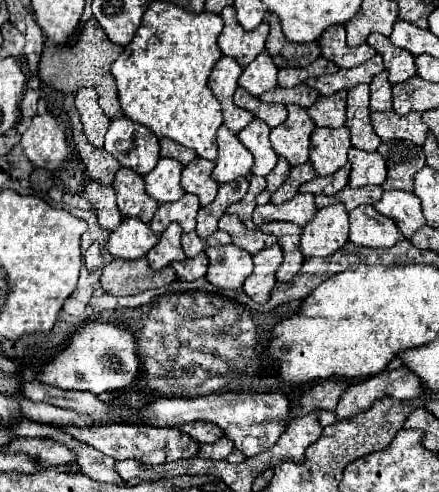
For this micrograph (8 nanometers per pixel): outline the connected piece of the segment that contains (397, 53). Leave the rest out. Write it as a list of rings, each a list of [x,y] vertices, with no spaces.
[[[370,34],[368,44],[382,54],[384,66],[388,72],[388,82],[390,84],[400,84],[412,76],[416,76],[416,66],[414,66],[414,56],[410,52],[404,52],[402,48],[396,48],[386,36],[382,34]]]

